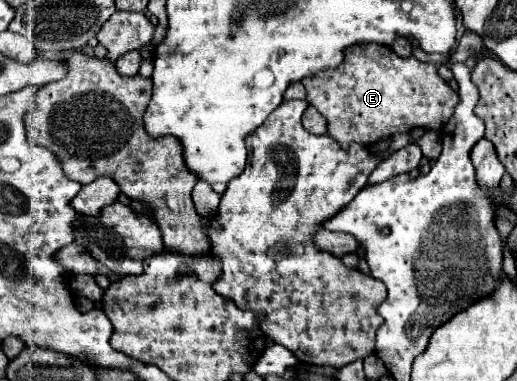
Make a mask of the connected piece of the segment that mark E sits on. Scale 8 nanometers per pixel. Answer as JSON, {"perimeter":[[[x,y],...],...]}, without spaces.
{"perimeter":[[[354,44],[352,48],[348,48],[348,52],[344,52],[344,60],[340,62],[340,68],[334,68],[334,70],[328,70],[328,72],[316,72],[316,76],[304,78],[302,84],[306,86],[308,102],[326,118],[326,122],[328,122],[328,134],[330,134],[340,146],[344,146],[344,144],[348,146],[350,142],[358,142],[358,144],[362,144],[362,146],[372,146],[372,144],[376,144],[378,140],[388,140],[388,138],[392,138],[392,136],[396,136],[396,134],[410,132],[410,130],[414,130],[416,126],[418,126],[418,128],[428,128],[428,130],[440,130],[440,128],[448,122],[448,118],[452,116],[456,104],[460,102],[458,94],[438,76],[438,68],[436,68],[432,62],[420,62],[420,60],[416,60],[414,56],[400,58],[392,48],[382,46],[382,44]]]}

